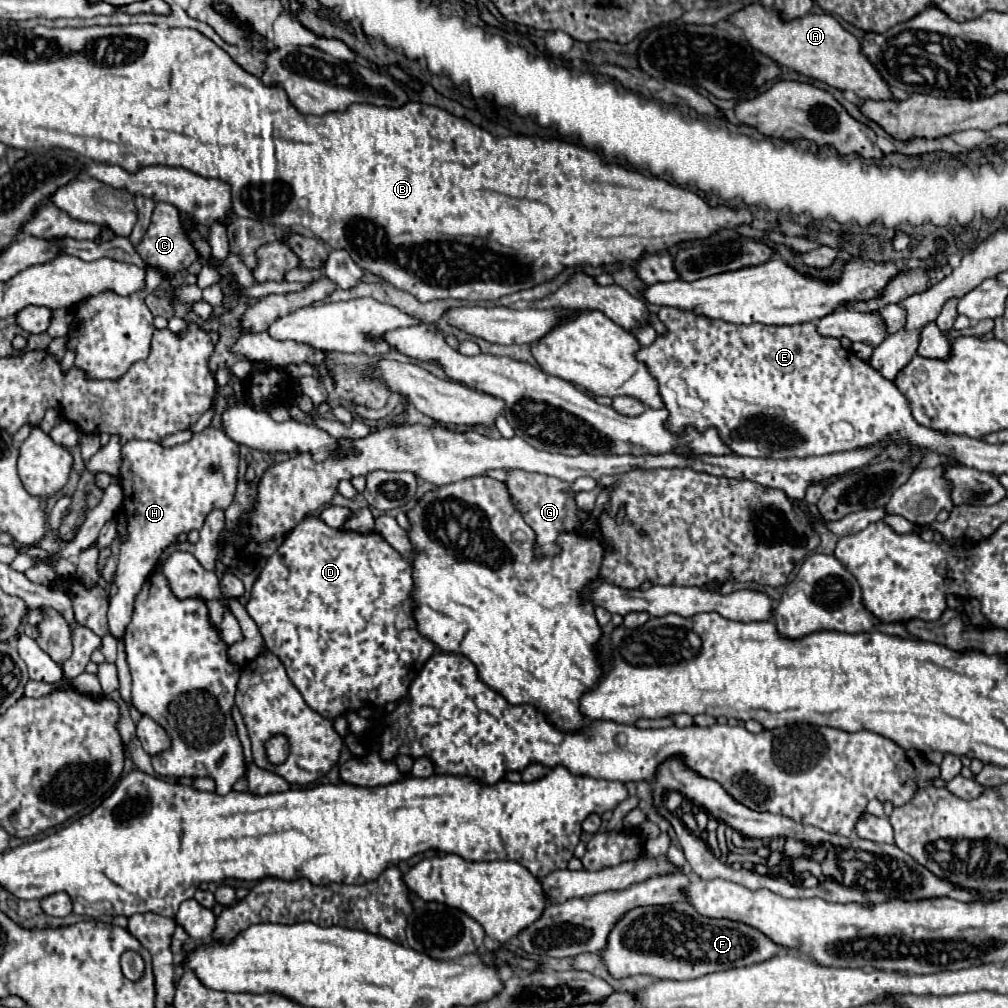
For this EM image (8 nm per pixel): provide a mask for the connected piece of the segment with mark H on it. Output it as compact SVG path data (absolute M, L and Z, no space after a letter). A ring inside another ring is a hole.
M212 426L172 448L144 440L130 440L122 446L120 484L124 490L122 514L128 520L128 538L122 542L118 556L118 594L110 598L108 608L108 632L114 638L124 636L124 628L132 618L134 600L152 574L162 550L174 544L180 534L200 530L212 510L226 510L230 506L238 482L238 462L238 444L228 440L220 428Z

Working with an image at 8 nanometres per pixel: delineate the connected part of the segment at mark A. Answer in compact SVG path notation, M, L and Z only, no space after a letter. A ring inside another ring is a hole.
M752 4L730 16L730 24L744 30L748 42L798 74L826 82L838 90L852 90L864 100L892 100L890 86L882 80L872 62L862 54L862 46L856 36L844 30L830 14L806 14L802 18L784 22L774 10L766 10L760 4Z

